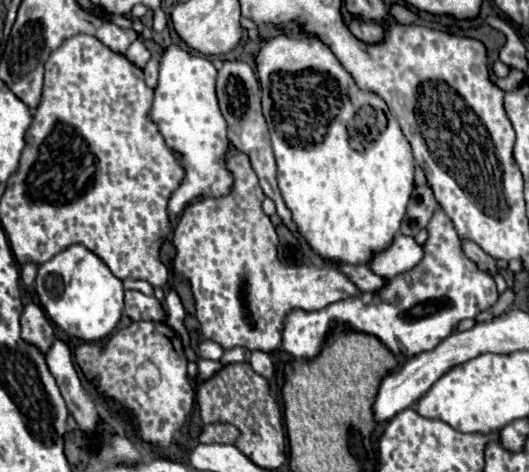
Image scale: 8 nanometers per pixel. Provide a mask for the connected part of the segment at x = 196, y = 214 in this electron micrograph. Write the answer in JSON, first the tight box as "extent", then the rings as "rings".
{"extent":[172,152,360,352],"rings":[[[234,152],[230,158],[228,158],[228,170],[232,172],[234,176],[234,188],[232,188],[232,194],[228,196],[222,196],[222,198],[200,198],[200,200],[194,200],[190,202],[180,220],[176,222],[176,228],[174,228],[174,236],[172,236],[172,242],[176,246],[176,260],[174,260],[174,270],[184,274],[188,280],[190,280],[190,286],[192,286],[192,294],[194,294],[194,300],[196,300],[196,318],[200,322],[200,332],[206,340],[212,340],[216,344],[220,344],[224,350],[230,350],[230,348],[236,348],[236,346],[242,346],[250,352],[254,350],[262,350],[262,352],[276,352],[282,348],[282,336],[280,332],[284,330],[284,316],[292,310],[304,310],[304,312],[314,312],[314,310],[322,310],[326,308],[328,304],[336,302],[336,300],[342,300],[342,298],[348,298],[348,296],[356,296],[360,294],[358,288],[344,276],[340,274],[336,268],[330,268],[330,266],[322,266],[322,264],[304,264],[304,266],[286,266],[278,260],[278,254],[276,254],[276,248],[278,248],[278,236],[276,236],[276,230],[274,230],[274,224],[270,222],[270,218],[262,212],[262,200],[266,198],[260,184],[258,184],[258,176],[250,164],[250,158],[248,154],[244,152]]]}

